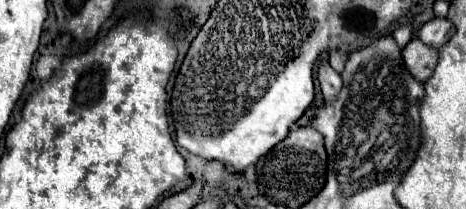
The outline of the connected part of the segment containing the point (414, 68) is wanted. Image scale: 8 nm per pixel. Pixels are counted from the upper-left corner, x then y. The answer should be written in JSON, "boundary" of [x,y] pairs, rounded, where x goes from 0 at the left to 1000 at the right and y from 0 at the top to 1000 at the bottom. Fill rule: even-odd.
{"boundary":[[[884,182],[880,211],[871,211],[871,230],[863,239],[863,278],[867,278],[871,335],[897,392],[914,392],[931,344],[931,316],[940,287],[940,239],[906,211],[897,182]]]}

